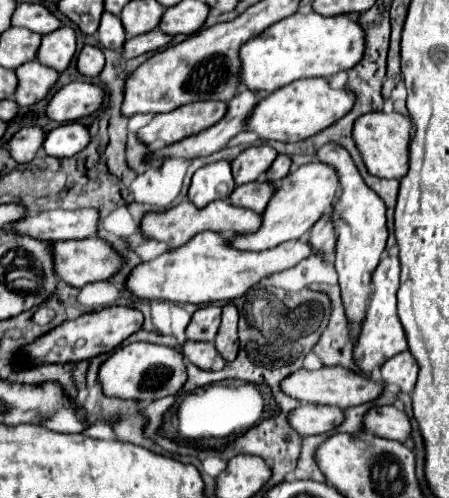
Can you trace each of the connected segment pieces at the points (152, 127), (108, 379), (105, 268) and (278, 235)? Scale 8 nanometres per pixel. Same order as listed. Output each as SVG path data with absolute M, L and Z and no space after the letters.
M204 100L180 106L166 114L156 114L150 124L138 130L138 138L148 146L170 146L220 122L226 108L226 102Z
M134 342L118 348L100 368L100 382L106 396L136 398L144 402L176 394L184 386L186 378L188 376L186 376L184 356L178 348L148 344L148 342Z
M98 236L56 242L54 258L56 274L76 288L98 280L108 280L124 266L124 258L112 248L112 244Z
M310 162L290 172L284 180L280 180L280 188L272 196L262 214L262 226L254 234L236 234L236 248L252 248L252 250L268 250L282 242L300 238L306 230L310 230L316 220L332 206L334 196L338 192L338 174L332 166L322 162Z

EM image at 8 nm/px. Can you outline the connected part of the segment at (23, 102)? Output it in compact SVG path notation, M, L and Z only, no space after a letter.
M38 60L22 64L16 70L16 76L18 76L18 90L14 94L14 100L22 108L44 100L58 80L58 72L50 66L40 64Z

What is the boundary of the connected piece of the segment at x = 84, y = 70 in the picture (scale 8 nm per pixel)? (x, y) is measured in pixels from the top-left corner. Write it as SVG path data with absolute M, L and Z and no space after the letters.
M86 44L78 56L78 70L84 76L98 76L104 68L104 54L100 48Z

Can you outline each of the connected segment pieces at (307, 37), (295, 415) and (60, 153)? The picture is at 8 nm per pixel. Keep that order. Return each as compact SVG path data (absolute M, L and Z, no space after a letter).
M318 12L292 14L270 28L258 38L246 42L240 50L242 60L242 82L256 92L270 94L282 86L292 84L300 78L332 76L342 70L354 68L366 48L366 34L356 18L350 14L320 16Z
M300 404L292 410L292 426L302 436L316 436L324 432L332 432L336 426L344 422L344 410L336 406L320 406L320 404Z
M82 122L62 124L46 134L44 152L54 158L70 158L90 144L90 132Z

